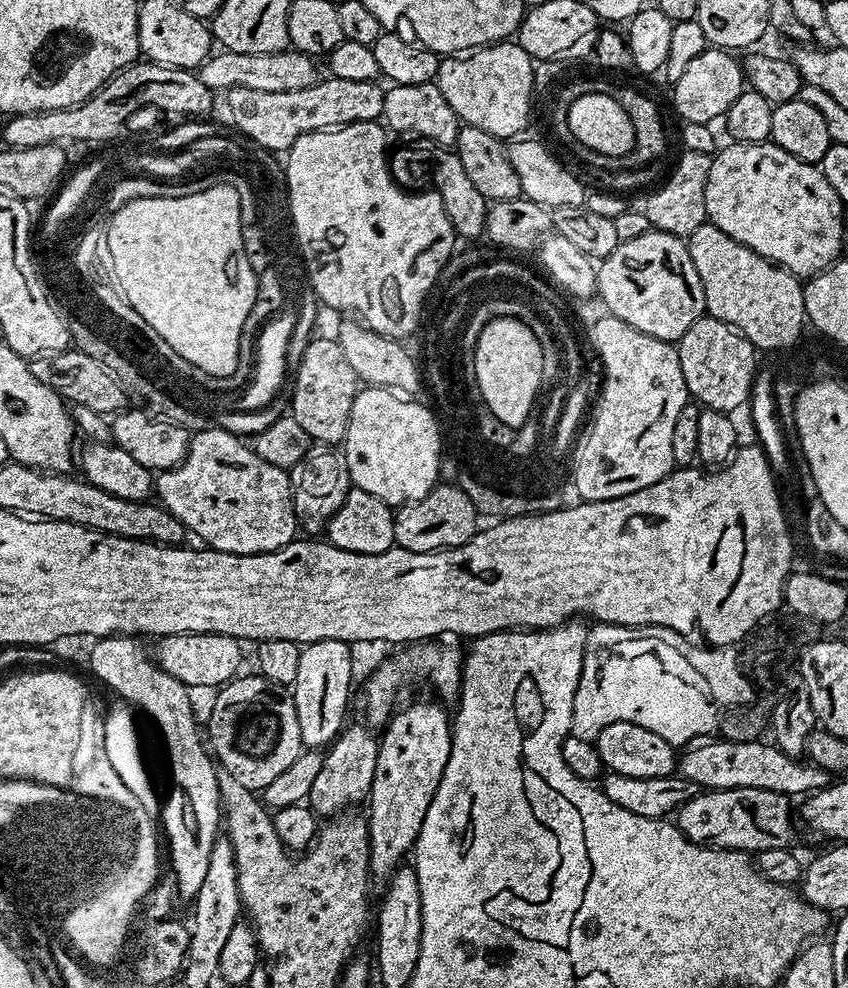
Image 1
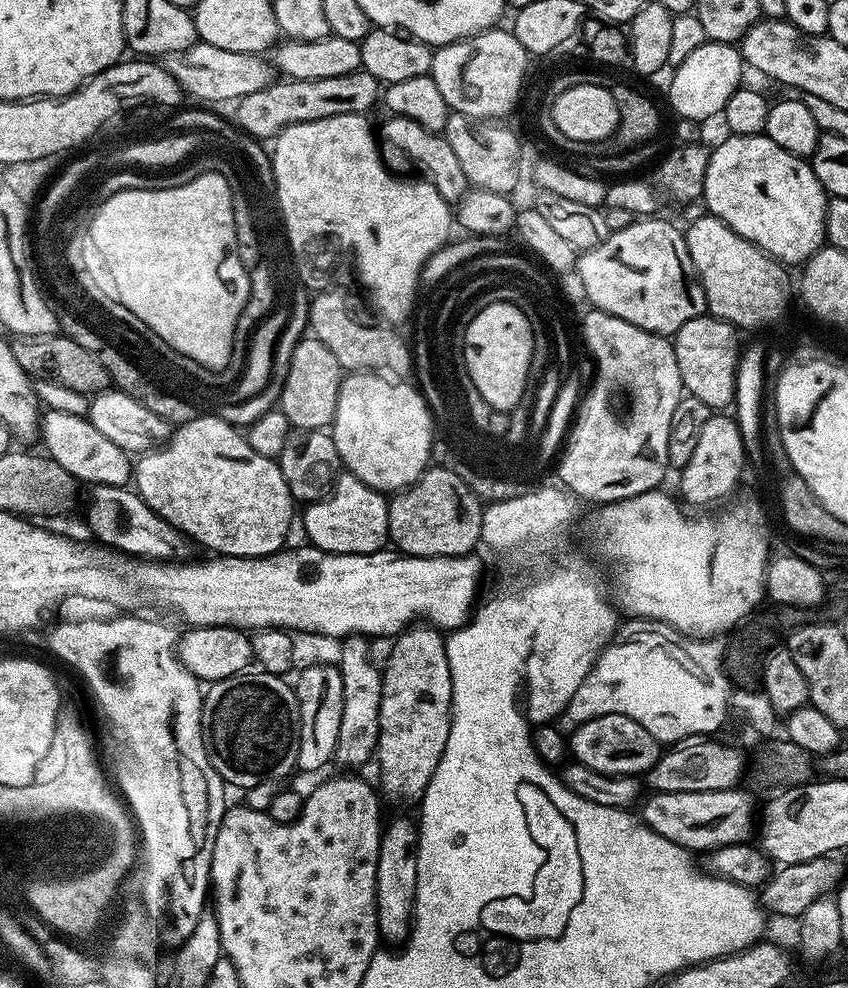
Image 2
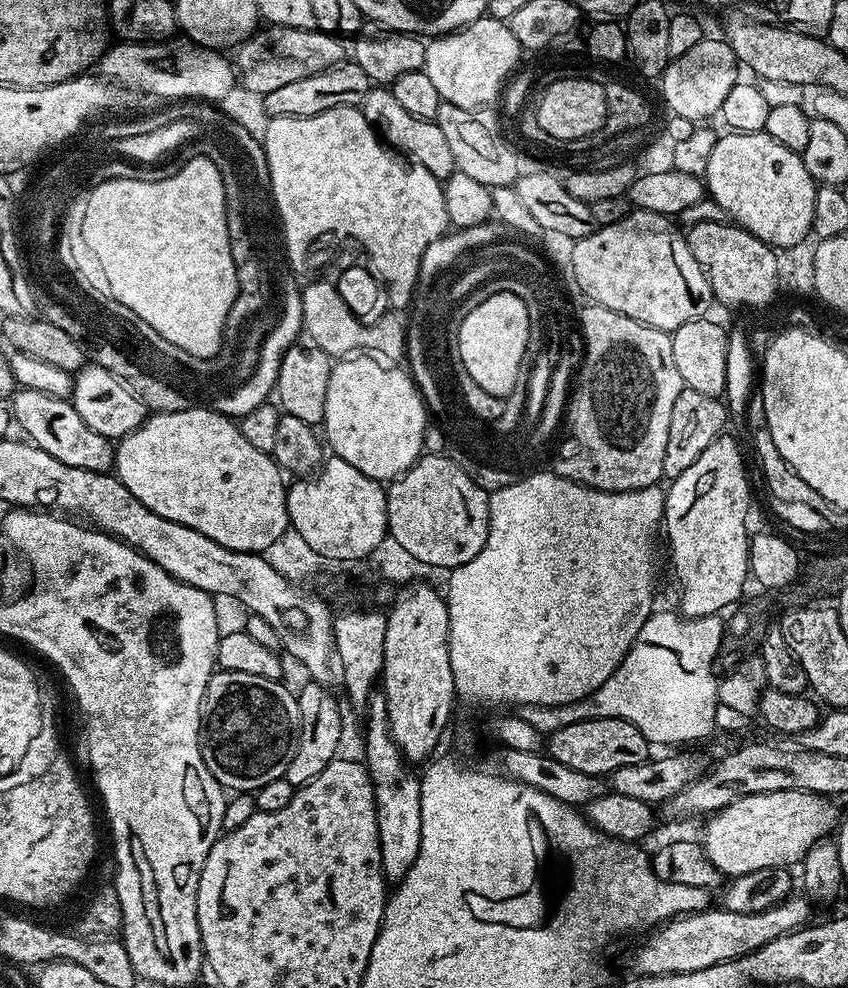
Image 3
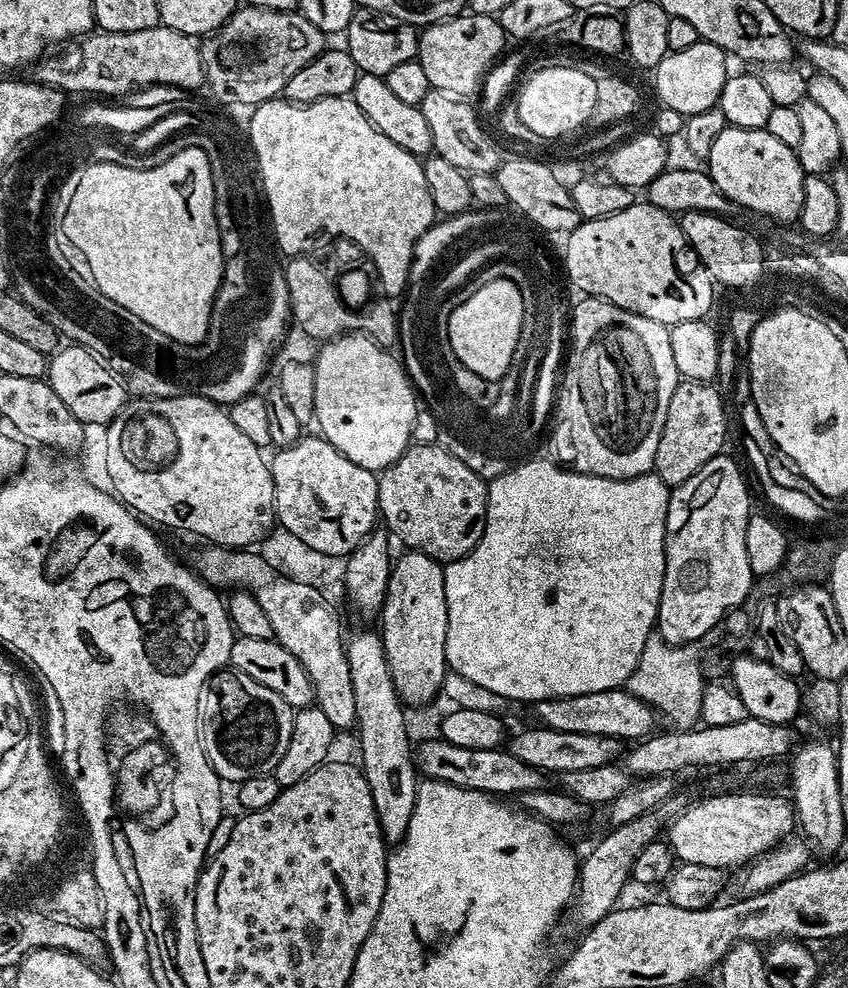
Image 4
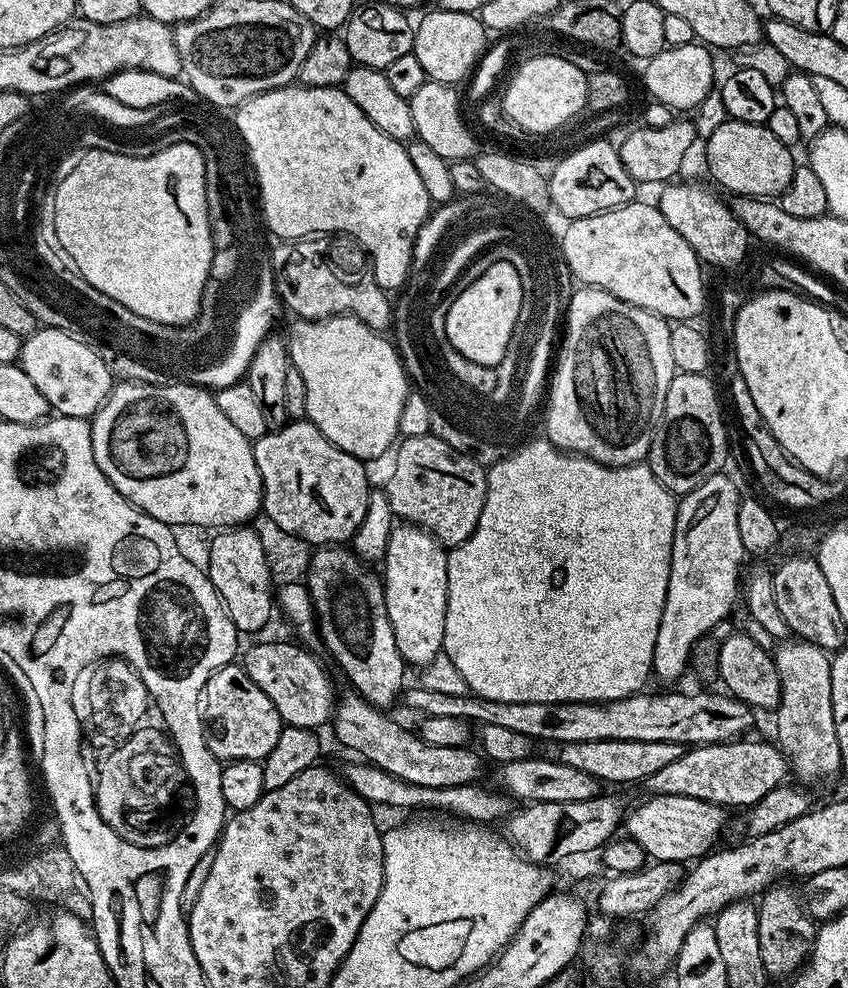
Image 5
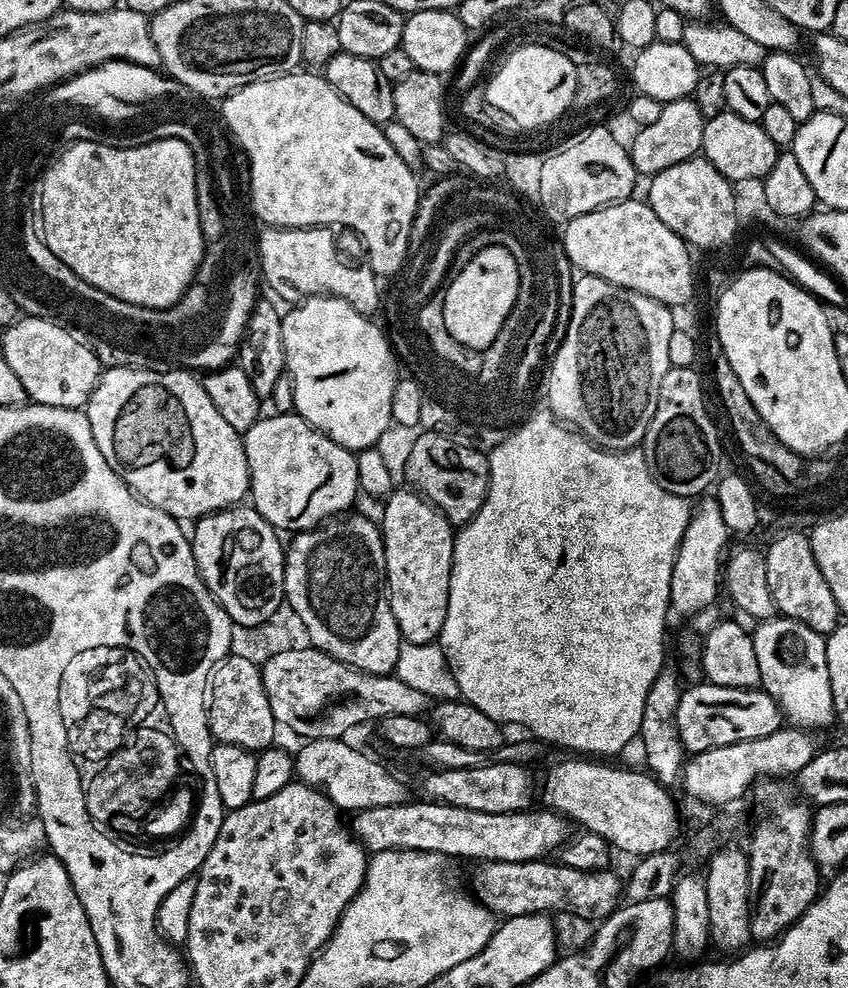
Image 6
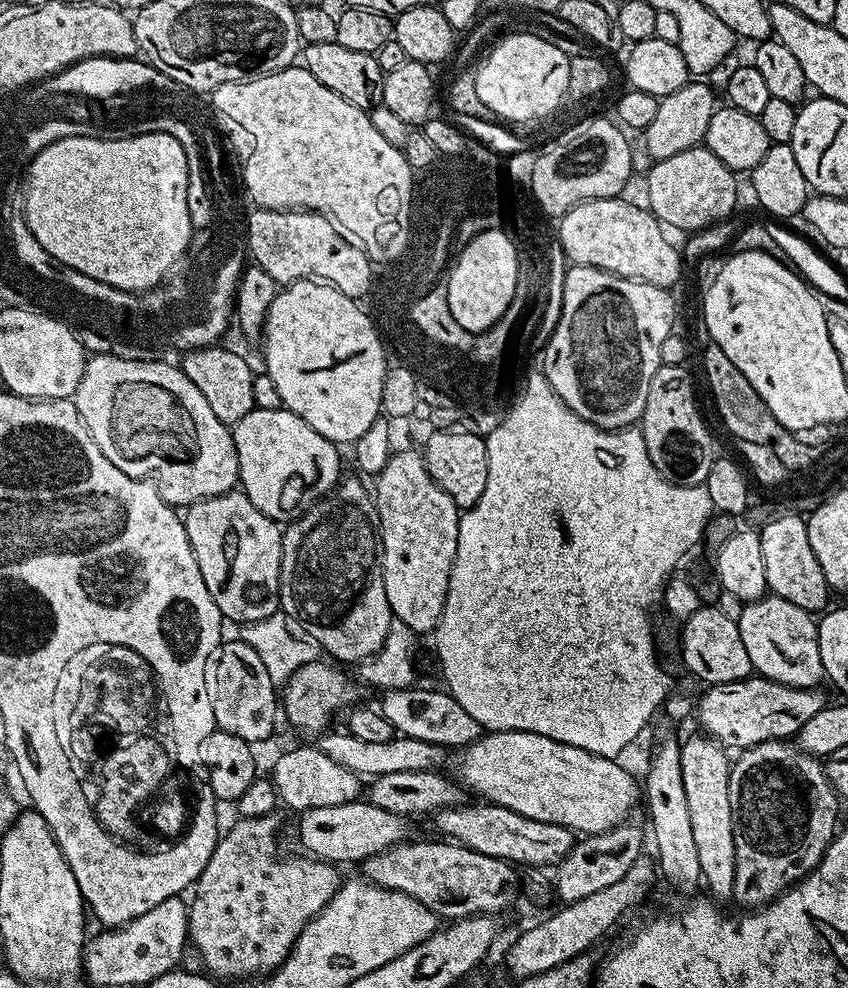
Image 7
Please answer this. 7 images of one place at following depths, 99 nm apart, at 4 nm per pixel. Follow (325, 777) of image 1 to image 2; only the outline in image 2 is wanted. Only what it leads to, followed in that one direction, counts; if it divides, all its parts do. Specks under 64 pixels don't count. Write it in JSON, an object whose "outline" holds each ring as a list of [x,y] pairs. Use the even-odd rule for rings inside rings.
{"outline":[[[350,636],[343,641],[340,648],[338,667],[342,674],[342,726],[338,726],[338,742],[336,743],[335,763],[341,764],[344,770],[360,770],[364,763],[373,759],[378,734],[380,733],[380,703],[382,702],[382,682],[384,681],[378,664],[368,657],[369,641],[362,636]]]}

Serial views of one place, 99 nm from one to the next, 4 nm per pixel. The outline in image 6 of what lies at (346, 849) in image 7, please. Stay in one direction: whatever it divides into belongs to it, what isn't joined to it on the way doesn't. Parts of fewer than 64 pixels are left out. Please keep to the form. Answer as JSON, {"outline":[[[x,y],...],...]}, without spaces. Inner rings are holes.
{"outline":[[[427,798],[409,799],[394,806],[378,806],[355,813],[350,831],[369,853],[382,850],[437,852],[449,858],[483,862],[526,862],[551,857],[570,839],[567,816],[551,810],[529,810],[510,814],[482,814],[482,810],[462,810],[462,806],[437,804]]]}

